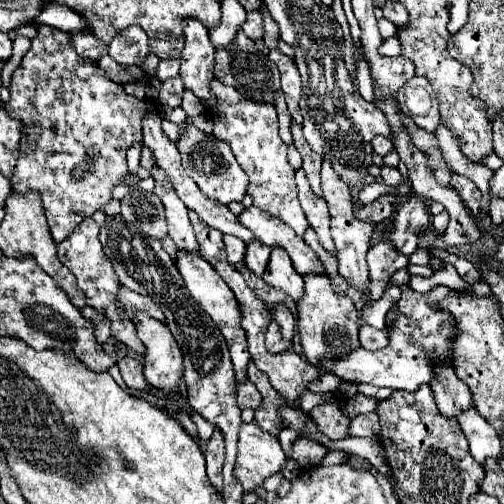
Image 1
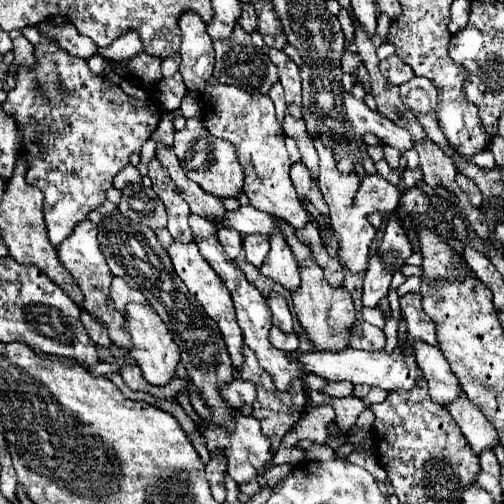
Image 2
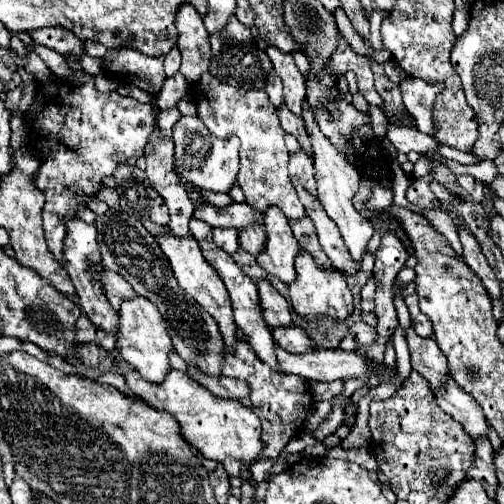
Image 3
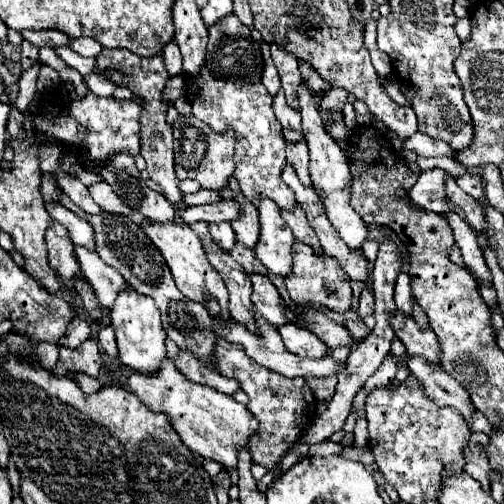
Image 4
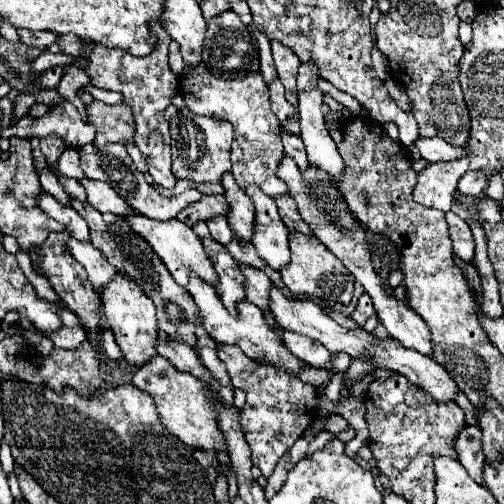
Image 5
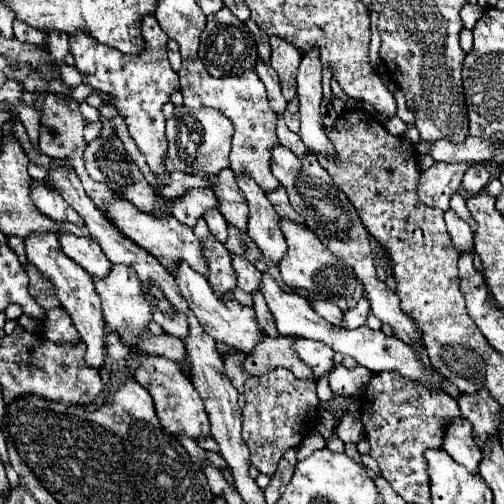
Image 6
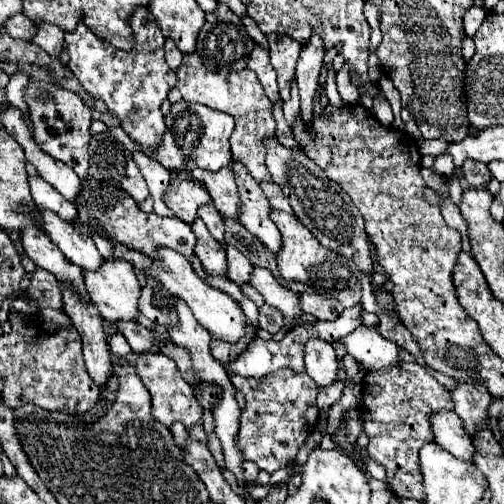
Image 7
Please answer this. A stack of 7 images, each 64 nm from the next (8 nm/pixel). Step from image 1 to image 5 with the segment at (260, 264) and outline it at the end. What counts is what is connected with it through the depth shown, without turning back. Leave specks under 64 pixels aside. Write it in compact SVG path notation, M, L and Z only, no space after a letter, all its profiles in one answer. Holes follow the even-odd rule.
M226 172L222 176L222 186L226 188L226 200L232 204L232 212L226 216L232 232L242 240L252 240L254 234L254 204L246 192L242 192L232 176Z

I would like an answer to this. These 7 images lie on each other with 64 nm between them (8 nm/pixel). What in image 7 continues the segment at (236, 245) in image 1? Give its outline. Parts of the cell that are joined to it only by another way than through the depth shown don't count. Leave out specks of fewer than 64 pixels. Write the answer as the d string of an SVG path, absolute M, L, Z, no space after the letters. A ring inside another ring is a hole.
M204 206L200 208L198 216L204 220L204 224L208 226L210 234L218 240L218 242L224 242L224 218L220 216L220 212L214 208L214 206Z

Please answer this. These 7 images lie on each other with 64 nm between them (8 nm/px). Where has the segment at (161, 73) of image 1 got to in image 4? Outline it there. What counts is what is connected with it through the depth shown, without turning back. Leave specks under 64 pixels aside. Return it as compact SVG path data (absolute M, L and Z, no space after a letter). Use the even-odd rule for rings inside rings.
M176 42L168 44L168 48L164 48L162 52L164 56L164 62L166 62L166 70L170 76L176 76L176 74L182 74L182 56L180 56L180 48Z

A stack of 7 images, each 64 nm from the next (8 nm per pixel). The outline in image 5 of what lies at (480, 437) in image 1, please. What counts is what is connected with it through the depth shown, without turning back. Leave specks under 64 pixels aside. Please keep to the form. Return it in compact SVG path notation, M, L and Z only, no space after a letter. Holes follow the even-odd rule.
M394 340L392 344L384 344L384 348L372 348L372 352L376 352L376 360L380 360L376 368L390 368L392 372L406 376L436 402L454 402L460 394L458 384L430 356L412 352Z

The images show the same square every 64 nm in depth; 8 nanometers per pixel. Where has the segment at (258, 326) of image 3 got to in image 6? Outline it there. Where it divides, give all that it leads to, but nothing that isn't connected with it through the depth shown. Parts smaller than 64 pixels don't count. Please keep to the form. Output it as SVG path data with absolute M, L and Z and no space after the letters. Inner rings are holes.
M200 218L198 224L194 226L194 234L200 238L202 242L202 250L204 250L204 258L208 260L210 266L210 276L208 282L214 288L214 292L222 298L222 296L232 296L238 282L236 282L236 272L232 268L232 256L230 252L224 248L224 244L220 244L210 232L206 222Z

